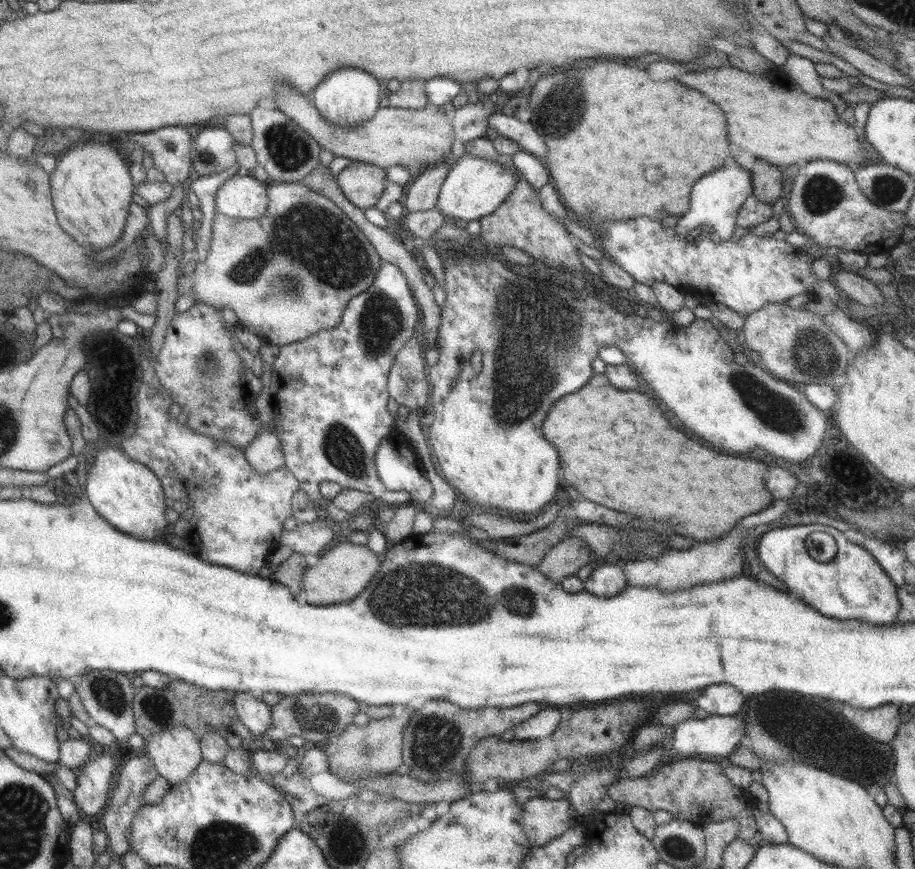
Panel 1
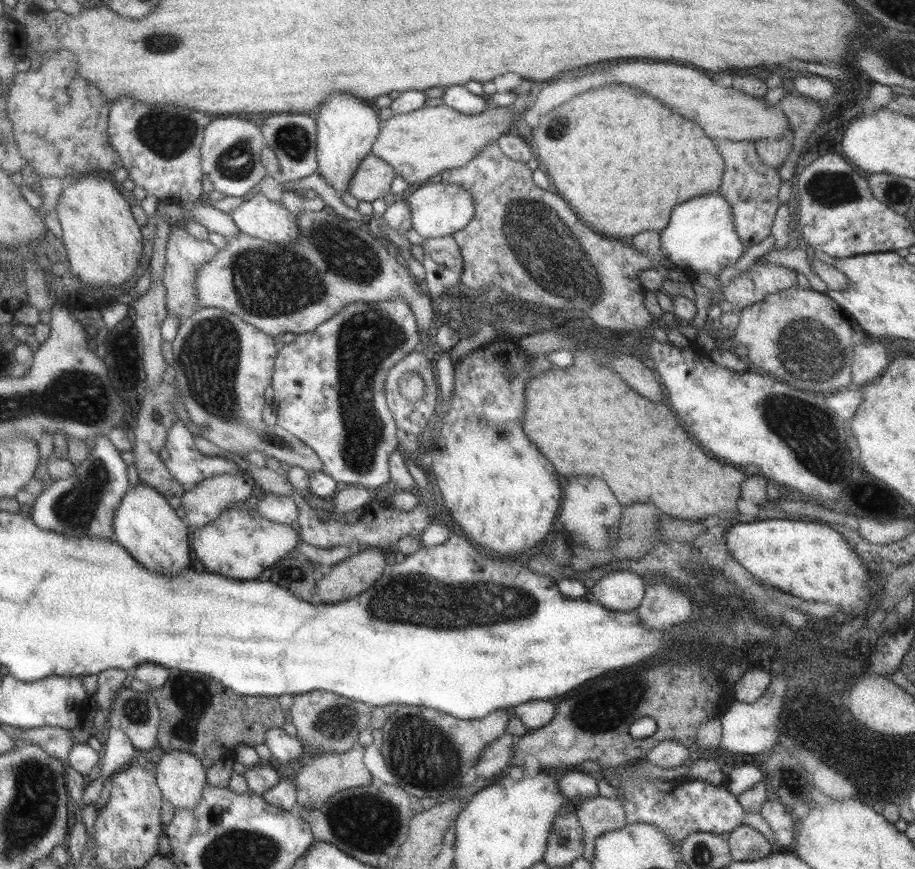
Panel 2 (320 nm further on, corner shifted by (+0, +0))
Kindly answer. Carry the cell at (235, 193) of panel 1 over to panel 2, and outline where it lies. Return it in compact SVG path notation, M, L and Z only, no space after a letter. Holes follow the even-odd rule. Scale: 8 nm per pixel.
M256 190L229 215L239 232L271 244L289 244L300 235L296 216L281 202L271 202Z

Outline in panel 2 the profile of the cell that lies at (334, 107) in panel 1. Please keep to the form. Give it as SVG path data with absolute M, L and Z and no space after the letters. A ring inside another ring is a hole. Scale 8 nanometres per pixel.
M344 92L327 96L315 113L317 114L315 119L316 170L319 176L340 196L348 192L350 180L359 163L371 153L371 146L377 139L381 120L377 109L370 101L355 98Z

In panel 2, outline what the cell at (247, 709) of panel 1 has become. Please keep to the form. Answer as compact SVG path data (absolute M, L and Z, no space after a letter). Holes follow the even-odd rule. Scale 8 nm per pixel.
M273 727L265 731L264 744L270 750L271 760L277 765L287 765L294 760L297 761L300 754L303 754L301 749L303 743L295 736L287 735L283 729Z

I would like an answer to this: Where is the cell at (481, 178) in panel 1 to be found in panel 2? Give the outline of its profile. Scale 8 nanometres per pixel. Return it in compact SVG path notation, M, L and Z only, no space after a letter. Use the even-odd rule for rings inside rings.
M425 182L409 194L406 205L410 212L412 229L425 238L439 238L452 235L456 230L463 228L472 217L471 197L466 190L456 184L441 182Z

